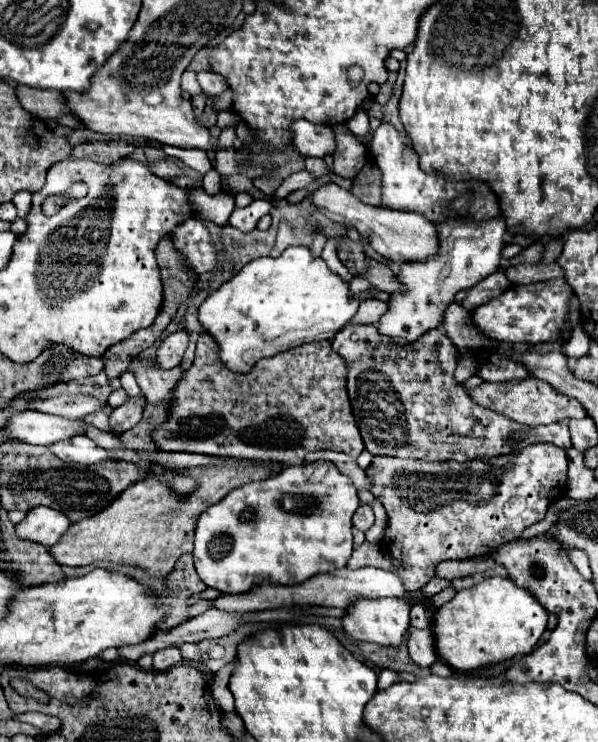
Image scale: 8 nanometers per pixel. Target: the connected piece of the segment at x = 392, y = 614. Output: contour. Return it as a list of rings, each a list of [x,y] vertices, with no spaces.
[[[380,598],[380,600],[358,600],[348,608],[348,614],[342,618],[344,630],[362,642],[374,642],[380,646],[400,646],[406,640],[406,632],[410,628],[410,602],[406,598]]]

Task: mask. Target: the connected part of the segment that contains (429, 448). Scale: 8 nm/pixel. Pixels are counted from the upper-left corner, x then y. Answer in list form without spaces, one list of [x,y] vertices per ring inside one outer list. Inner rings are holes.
[[[346,324],[338,336],[332,340],[334,352],[338,352],[348,370],[346,386],[352,404],[352,414],[356,418],[358,430],[362,434],[364,446],[374,456],[400,456],[400,458],[422,458],[422,460],[472,460],[480,456],[498,456],[522,450],[528,444],[552,442],[560,448],[570,448],[570,434],[566,424],[548,426],[522,426],[492,408],[482,408],[470,400],[468,390],[454,378],[458,366],[458,350],[454,342],[442,334],[438,328],[426,332],[416,342],[400,346],[390,336],[382,336],[372,324]]]

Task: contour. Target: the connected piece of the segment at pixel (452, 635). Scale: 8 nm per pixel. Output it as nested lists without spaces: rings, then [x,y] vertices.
[[[486,576],[472,588],[460,590],[434,614],[434,636],[438,656],[460,672],[484,664],[502,662],[532,652],[548,624],[546,608],[532,592],[506,576]]]

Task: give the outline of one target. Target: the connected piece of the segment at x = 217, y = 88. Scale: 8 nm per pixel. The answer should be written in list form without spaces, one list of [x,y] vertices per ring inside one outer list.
[[[202,70],[202,72],[196,74],[196,78],[198,78],[200,88],[202,88],[206,94],[210,94],[210,96],[222,94],[222,92],[228,88],[226,78],[222,78],[220,74],[216,74],[216,72],[212,72],[212,70]]]

